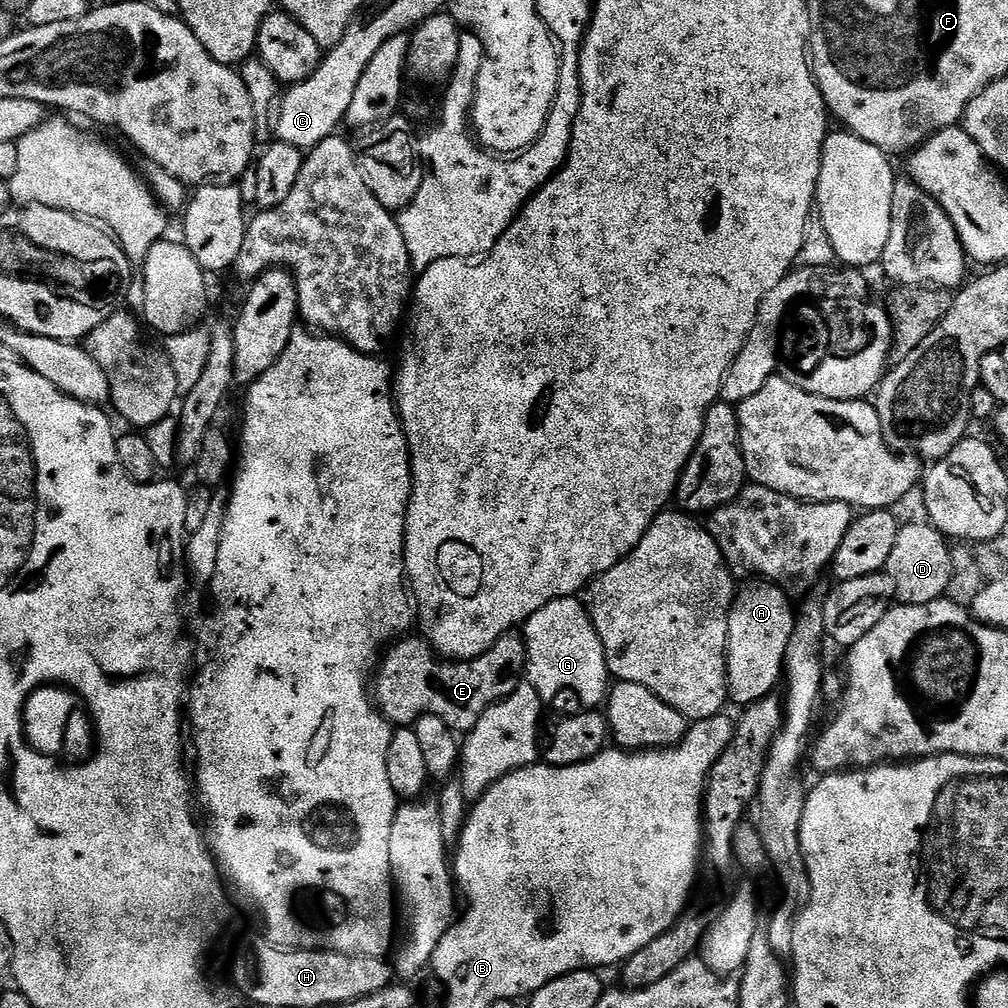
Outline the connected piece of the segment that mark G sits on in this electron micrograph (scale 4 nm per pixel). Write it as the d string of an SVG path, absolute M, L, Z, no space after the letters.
M561 598L546 602L540 608L534 609L523 621L524 628L524 672L528 675L531 691L535 693L541 701L547 702L555 696L560 696L563 692L569 692L572 696L577 696L584 703L584 706L596 706L596 703L603 701L606 696L606 685L610 680L609 673L598 647L598 641L591 631L580 621L580 616L576 613L575 599Z

